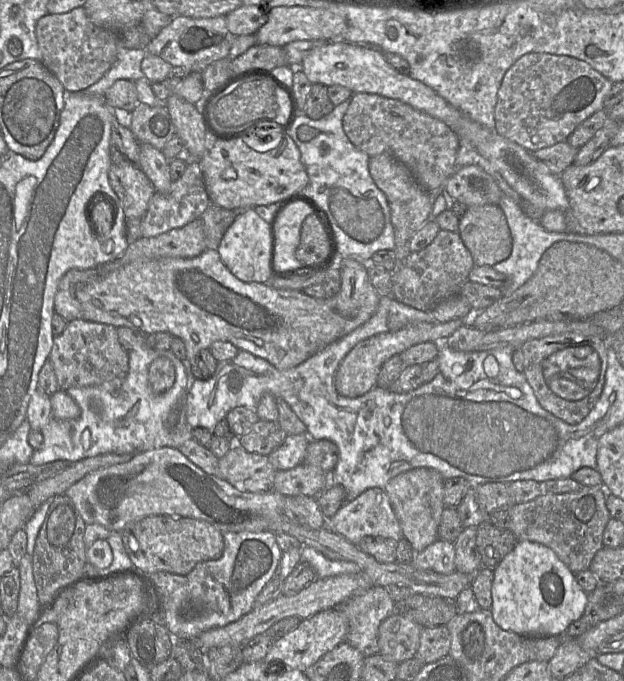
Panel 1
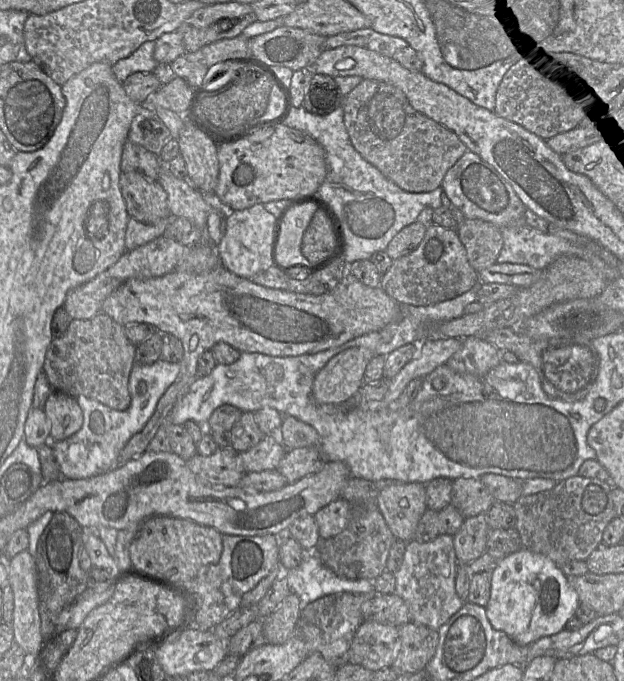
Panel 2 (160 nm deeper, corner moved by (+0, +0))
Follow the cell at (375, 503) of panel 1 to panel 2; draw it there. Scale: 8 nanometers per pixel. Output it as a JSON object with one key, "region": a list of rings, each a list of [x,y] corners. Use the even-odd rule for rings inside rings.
{"region":[[[339,497],[314,514],[319,536],[322,540],[338,535],[347,527],[352,506],[352,503]]]}

